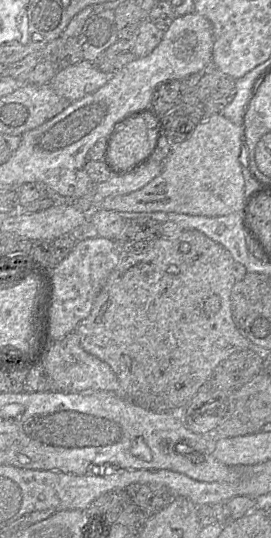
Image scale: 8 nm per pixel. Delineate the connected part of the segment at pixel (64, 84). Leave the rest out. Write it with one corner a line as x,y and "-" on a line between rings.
82,60
64,69
59,69
50,85
55,92
69,102
91,94
109,81
110,75
101,71
95,62

